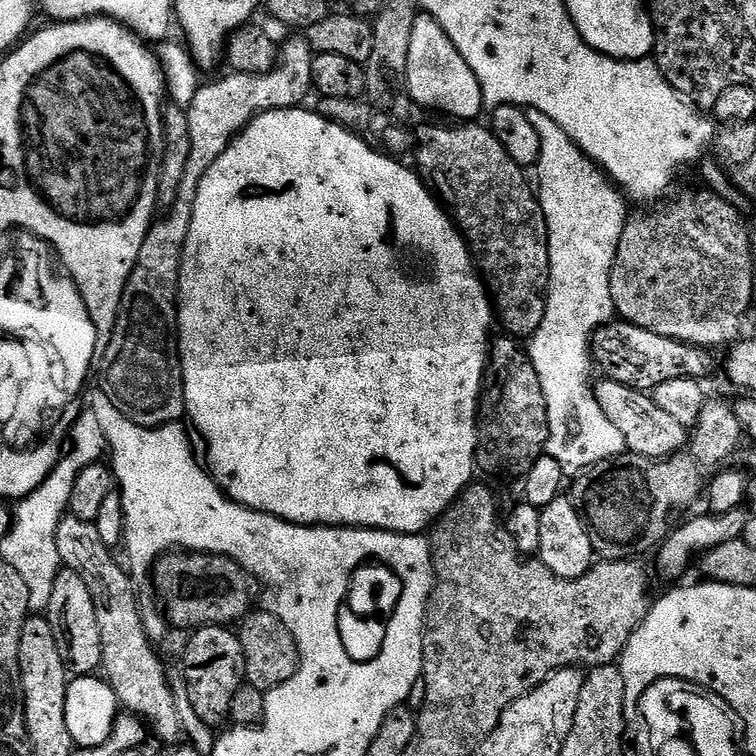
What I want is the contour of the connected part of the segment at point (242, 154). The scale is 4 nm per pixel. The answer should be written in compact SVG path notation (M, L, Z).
M297 106L297 107L295 107L295 108L283 108L283 109L282 109L282 110L273 110L273 112L263 112L263 113L262 113L262 114L261 114L261 116L258 116L258 117L256 117L256 119L255 119L255 120L251 120L251 121L250 121L250 123L249 123L249 124L248 124L248 127L247 127L247 128L245 128L245 129L244 129L244 131L243 131L243 132L241 132L241 133L240 133L240 135L239 135L239 136L237 136L237 137L236 137L236 139L235 139L235 140L233 140L233 141L232 141L232 143L231 143L231 144L229 144L229 145L228 145L228 149L227 149L227 150L226 150L226 151L225 151L225 152L223 152L223 154L222 154L222 155L220 155L220 157L219 157L219 158L217 158L217 159L216 159L216 161L215 161L215 162L214 162L214 166L210 166L210 170L206 170L206 178L202 178L202 182L201 182L201 183L200 183L200 185L199 185L199 186L198 186L198 198L194 198L194 218L190 218L190 234L189 234L189 235L188 235L188 237L187 237L187 238L186 238L186 246L185 246L185 247L184 247L184 257L183 257L183 258L182 258L182 262L181 262L181 263L180 263L180 291L179 291L179 293L178 293L178 339L179 339L179 341L180 341L180 369L181 369L181 370L182 370L182 374L183 374L183 375L184 375L184 406L185 406L185 409L186 409L186 416L187 416L187 419L188 419L188 420L189 420L189 421L190 421L190 420L191 420L191 419L192 419L192 424L193 424L193 425L192 425L192 424L191 424L191 427L192 427L192 428L193 428L193 429L195 429L195 428L194 428L194 427L196 427L196 428L197 428L197 430L198 430L198 431L200 431L200 436L201 436L201 438L202 438L202 439L204 439L204 444L205 444L205 446L206 446L206 447L208 447L208 460L207 460L207 456L206 456L206 467L207 467L207 469L208 469L208 471L209 471L209 473L210 473L210 475L211 475L211 477L212 477L212 479L213 479L213 480L215 480L215 482L216 482L216 484L217 484L217 485L218 485L218 487L219 487L219 488L221 488L221 490L222 490L222 491L224 491L224 492L225 492L225 494L227 494L227 495L228 495L228 497L229 497L229 498L231 498L231 499L232 499L232 501L233 501L233 502L235 502L235 503L236 503L236 504L240 504L240 505L241 505L241 506L243 506L243 508L252 508L252 509L253 509L253 510L255 510L255 511L256 511L256 512L265 512L265 513L266 513L266 514L270 514L270 515L271 515L271 516L276 516L276 517L278 517L278 519L280 519L280 520L289 520L289 522L290 522L290 523L291 523L291 524L311 524L311 525L313 525L313 526L347 526L347 527L350 527L350 528L377 528L377 529L378 529L378 530L379 530L379 532L400 532L400 533L402 533L402 534L403 534L403 536L411 536L411 535L413 535L413 534L420 534L420 533L423 533L423 532L424 532L424 531L425 531L425 530L428 530L428 529L431 529L431 528L432 528L432 527L433 527L433 525L435 525L435 523L436 523L436 521L437 521L437 520L439 520L439 519L440 519L440 517L441 517L441 516L443 516L443 515L444 515L444 513L445 513L445 512L447 512L447 511L448 511L448 509L449 509L449 508L451 508L451 507L452 507L452 503L454 503L454 502L455 502L455 500L457 500L457 499L458 499L458 497L459 497L459 496L460 496L460 494L461 494L461 492L463 492L463 491L464 491L464 489L465 489L465 488L467 488L467 487L468 487L468 485L469 485L469 484L471 484L471 483L473 483L473 480L474 480L474 476L472 476L472 472L473 472L473 473L474 473L474 465L475 465L475 463L476 463L476 446L477 446L477 443L478 443L478 437L477 437L477 435L476 435L476 414L477 414L477 411L478 411L478 405L479 405L479 402L480 402L480 387L482 387L482 386L483 386L483 385L484 385L484 367L485 367L485 366L486 366L486 365L487 365L487 364L488 364L488 349L489 349L489 347L490 347L490 335L489 335L489 336L488 336L488 331L490 331L490 330L491 330L491 328L492 328L492 320L493 320L493 324L494 324L494 305L493 305L493 303L492 303L492 301L491 301L491 299L490 299L490 293L489 293L489 291L488 291L488 289L487 289L487 287L486 287L486 285L485 285L485 283L484 283L484 281L483 281L483 279L482 279L482 277L481 277L481 275L480 275L480 273L479 273L479 271L478 271L478 265L477 265L477 263L476 263L476 261L475 261L475 259L474 259L474 257L473 257L473 255L472 255L472 253L471 253L471 252L469 252L469 250L468 250L468 243L466 243L466 241L465 241L465 240L464 240L464 238L463 238L463 236L461 236L461 234L460 234L460 229L459 229L459 228L457 228L457 227L456 227L456 225L455 225L455 224L453 224L453 222L452 222L452 217L451 217L451 216L449 216L449 215L448 215L448 213L447 213L447 211L445 211L445 209L444 209L444 208L443 208L443 207L442 207L442 204L441 204L441 201L440 201L440 200L439 200L439 199L437 199L437 197L436 197L436 196L435 196L435 195L433 195L433 193L432 193L432 192L431 192L431 191L430 191L430 188L429 188L429 185L428 185L428 184L427 184L427 183L425 183L425 181L423 181L423 180L421 180L421 178L420 178L420 173L419 173L419 171L416 171L416 170L413 170L413 169L412 169L412 168L411 168L411 167L409 167L409 168L410 168L410 169L408 169L408 168L407 168L407 166L406 166L406 165L404 165L404 162L401 162L401 161L400 161L400 160L399 160L399 159L396 159L396 158L393 158L393 157L390 157L390 156L386 156L386 155L384 155L384 153L383 153L383 152L378 152L378 151L376 151L376 149L374 149L374 148L371 148L371 147L370 147L370 146L369 146L369 144L368 144L368 143L366 143L366 141L365 141L365 140L363 140L363 138L361 138L361 136L358 136L358 135L356 135L356 133L355 133L355 132L351 132L351 131L350 131L350 130L346 130L346 129L345 129L345 128L343 128L343 127L342 127L342 126L338 126L338 125L337 125L337 124L336 124L336 123L335 123L335 122L333 122L333 121L332 121L332 120L328 120L328 119L326 119L326 117L325 117L325 116L319 116L319 114L318 114L318 113L316 113L316 112L315 112L315 111L314 111L314 110L309 110L309 109L308 109L308 112L307 112L307 110L306 110L306 109L307 109L307 107L304 107L304 106Z

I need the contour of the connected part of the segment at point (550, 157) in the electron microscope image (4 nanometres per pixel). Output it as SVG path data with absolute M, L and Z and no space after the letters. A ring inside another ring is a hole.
M533 108L527 109L527 113L542 142L542 154L534 166L534 173L536 172L538 199L548 227L550 274L546 289L546 314L542 318L542 326L538 326L536 333L530 337L526 351L534 362L534 370L538 370L538 382L542 382L542 394L548 407L547 455L556 459L565 473L580 474L585 468L593 468L598 462L623 456L628 446L626 438L622 438L622 434L614 427L614 422L610 422L602 406L598 406L591 372L594 372L592 335L603 324L609 323L616 311L610 294L610 274L618 242L622 238L624 221L628 219L630 212L629 209L624 209L626 200L619 187L571 140L566 130L562 130L562 126L554 122L554 118L546 118L546 114Z

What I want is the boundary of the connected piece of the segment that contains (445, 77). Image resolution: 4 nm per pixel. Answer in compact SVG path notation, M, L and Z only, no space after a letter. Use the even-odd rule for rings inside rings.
M420 14L414 22L413 38L410 40L408 60L408 90L413 105L433 108L448 116L457 116L457 121L472 122L486 105L474 70L458 54L454 42L442 30L438 21L427 14Z

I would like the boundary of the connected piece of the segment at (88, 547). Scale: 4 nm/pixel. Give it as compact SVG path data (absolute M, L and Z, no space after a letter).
M68 514L60 521L58 526L58 554L60 563L65 569L74 570L86 582L90 594L94 598L94 606L98 614L98 626L102 634L102 654L104 663L102 665L103 675L109 686L114 690L116 699L121 709L127 710L134 716L140 717L148 725L151 735L156 736L164 743L164 746L172 746L184 732L184 724L180 721L180 708L176 705L176 696L168 685L168 676L164 673L164 664L156 657L154 642L148 636L144 628L144 613L142 604L136 601L134 581L118 561L112 557L113 549L102 542L95 523L91 520L83 520L77 516Z

